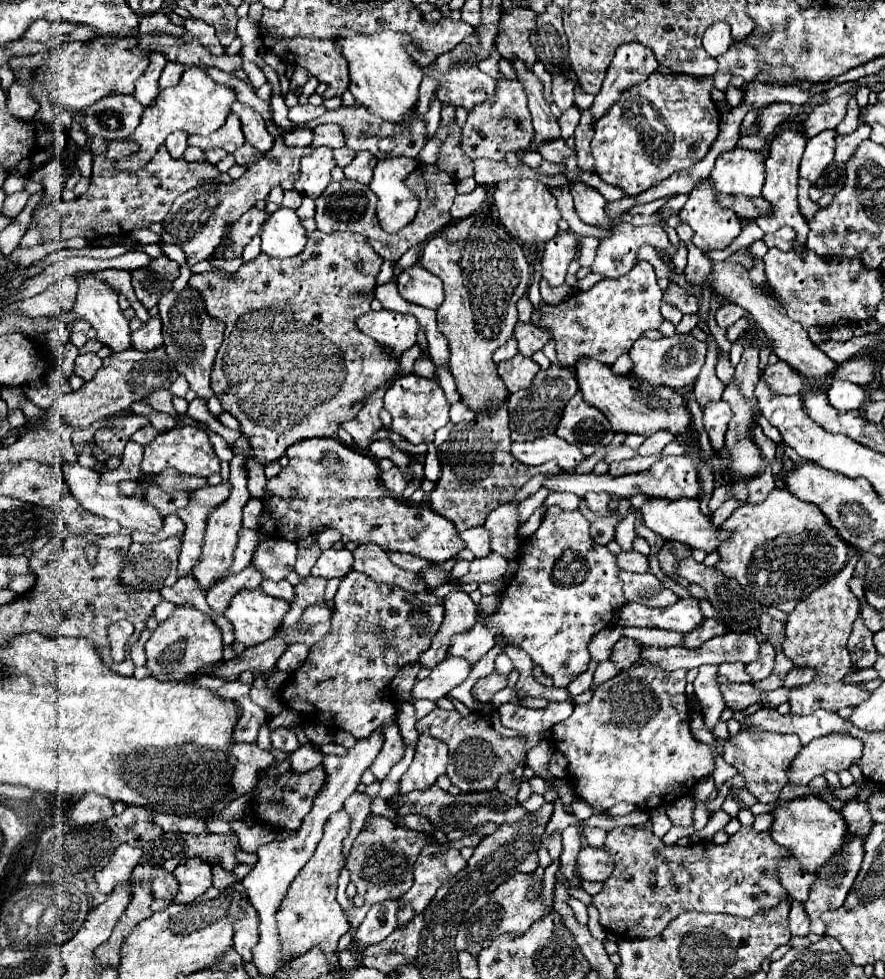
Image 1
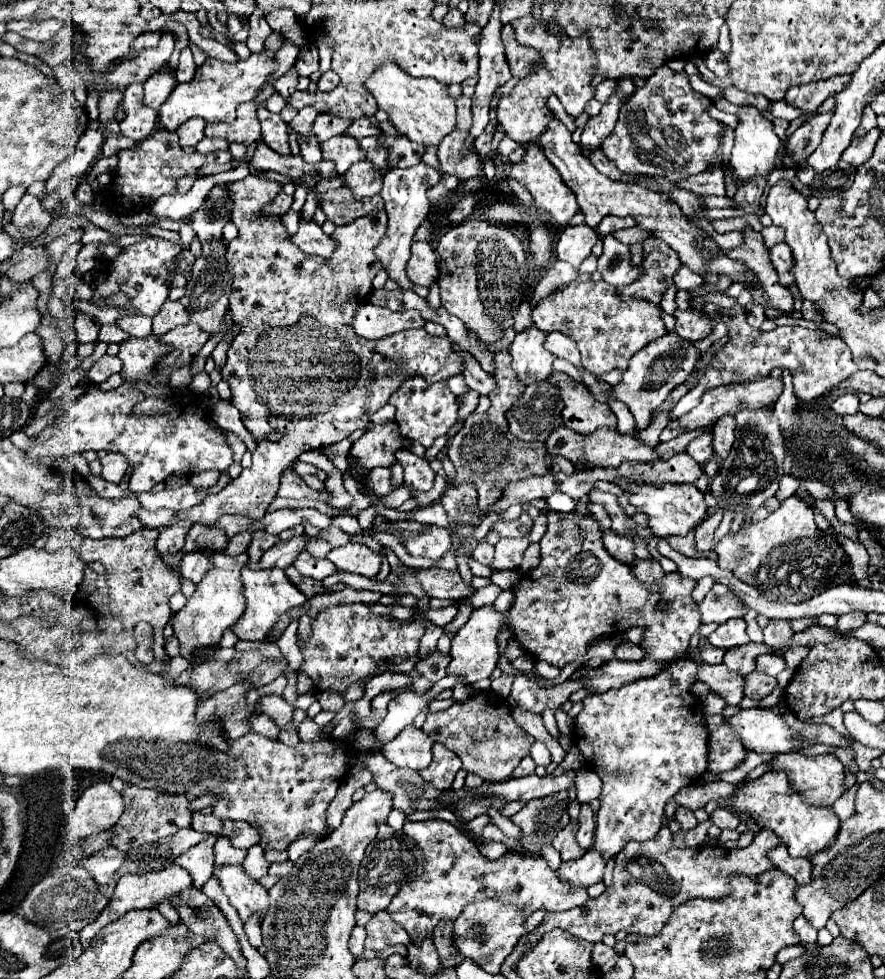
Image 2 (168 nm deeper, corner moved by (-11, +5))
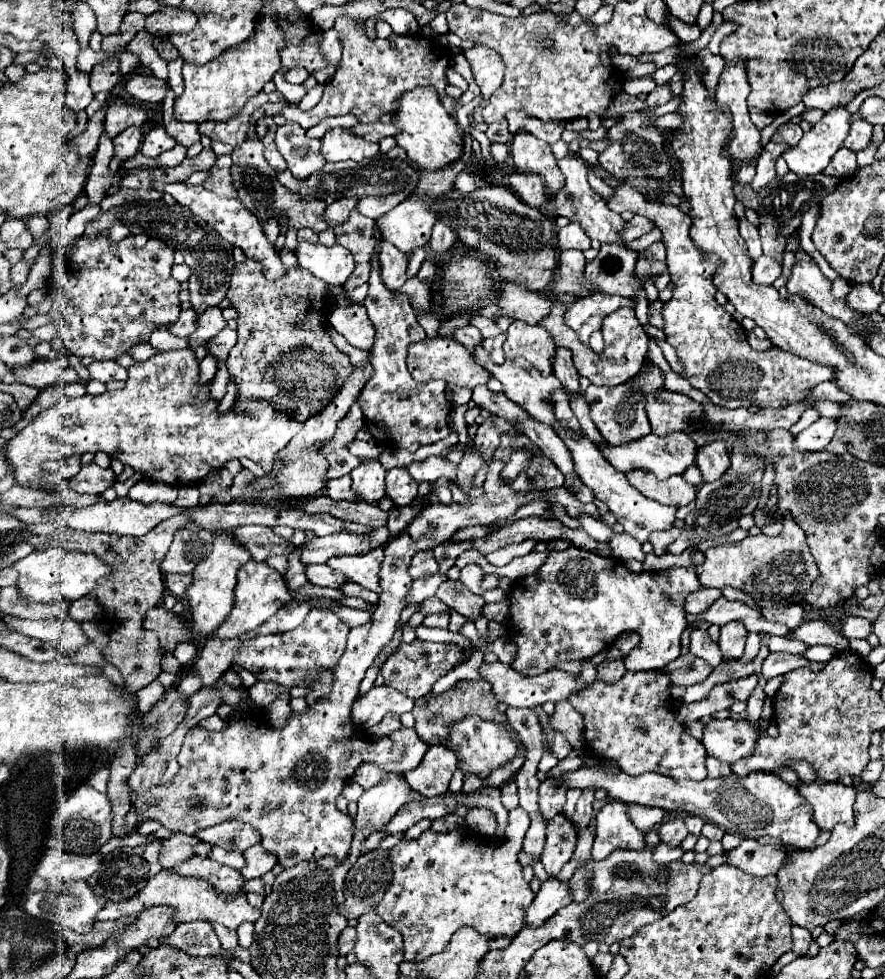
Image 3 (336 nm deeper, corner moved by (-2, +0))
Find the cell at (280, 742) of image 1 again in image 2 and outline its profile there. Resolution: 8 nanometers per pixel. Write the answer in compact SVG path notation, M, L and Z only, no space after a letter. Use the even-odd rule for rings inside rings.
M261 696L257 700L257 704L261 704L261 712L265 712L267 716L271 716L281 728L291 720L293 708L281 698L281 696Z

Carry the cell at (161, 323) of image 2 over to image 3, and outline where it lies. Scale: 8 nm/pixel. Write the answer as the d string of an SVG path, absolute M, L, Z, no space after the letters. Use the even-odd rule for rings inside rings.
M192 309L188 311L180 311L180 317L176 323L168 325L166 329L172 333L172 335L178 335L178 337L190 337L190 333L194 333L194 325L196 325L198 317Z

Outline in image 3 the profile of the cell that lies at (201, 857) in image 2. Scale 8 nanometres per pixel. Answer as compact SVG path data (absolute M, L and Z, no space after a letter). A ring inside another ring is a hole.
M174 833L170 839L162 841L160 863L166 869L174 869L194 855L194 847L200 843L198 837L186 833Z

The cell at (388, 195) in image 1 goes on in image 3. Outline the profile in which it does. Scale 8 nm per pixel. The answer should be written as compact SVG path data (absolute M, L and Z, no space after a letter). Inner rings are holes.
M374 229L376 247L370 259L370 291L364 299L364 307L368 309L368 317L372 325L376 327L376 343L370 353L370 363L374 365L374 375L366 383L366 387L360 393L360 407L364 411L364 419L368 423L368 429L372 431L376 441L382 441L390 447L400 447L406 451L416 451L422 445L436 443L438 439L444 439L450 435L448 419L452 405L446 399L446 383L444 381L432 381L420 387L410 377L410 371L406 367L406 351L408 345L414 341L420 341L426 337L424 329L420 327L414 309L410 307L410 299L402 291L390 291L382 281L382 265L378 259L378 247L384 241L380 235L380 229Z

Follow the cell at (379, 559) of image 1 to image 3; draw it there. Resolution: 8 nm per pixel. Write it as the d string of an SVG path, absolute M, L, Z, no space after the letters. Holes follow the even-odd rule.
M444 581L438 591L436 597L446 603L450 609L458 611L460 615L468 617L468 619L478 619L480 617L480 609L484 605L484 599L480 595L474 595L466 589L466 585L462 585L462 581Z

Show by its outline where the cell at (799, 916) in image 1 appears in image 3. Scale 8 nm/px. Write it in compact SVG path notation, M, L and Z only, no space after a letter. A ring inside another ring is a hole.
M794 925L792 927L792 941L794 941L792 951L798 953L798 955L806 955L806 951L808 951L808 947L812 943L812 935L810 935L808 929L802 929L802 927Z

